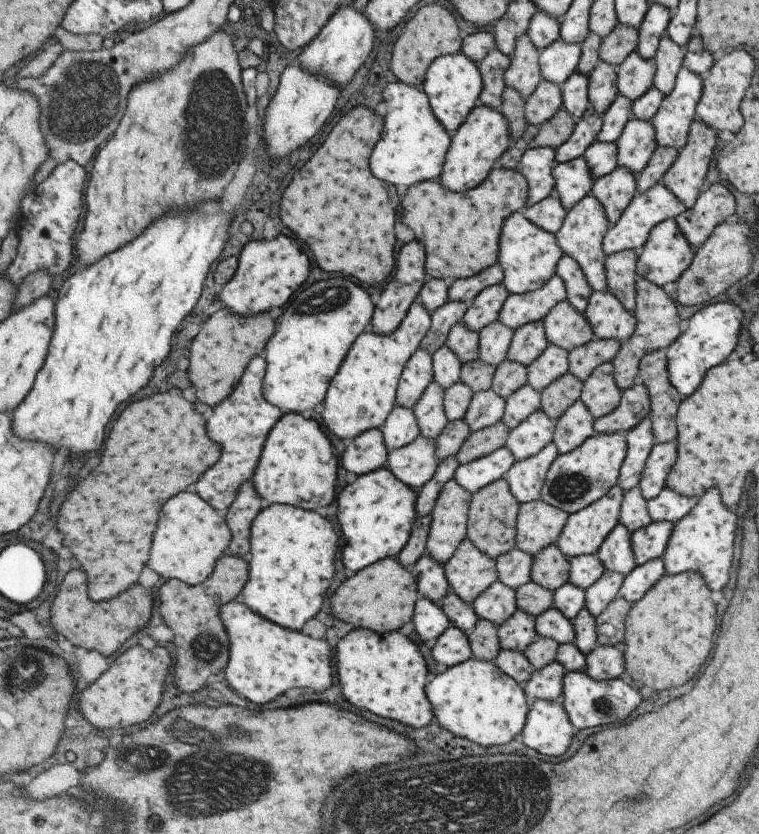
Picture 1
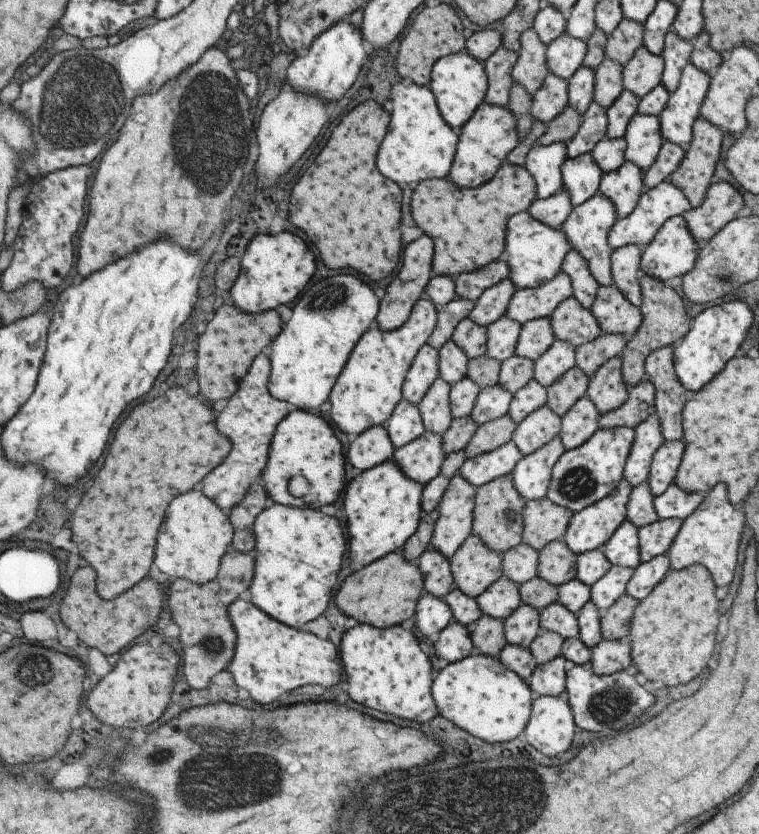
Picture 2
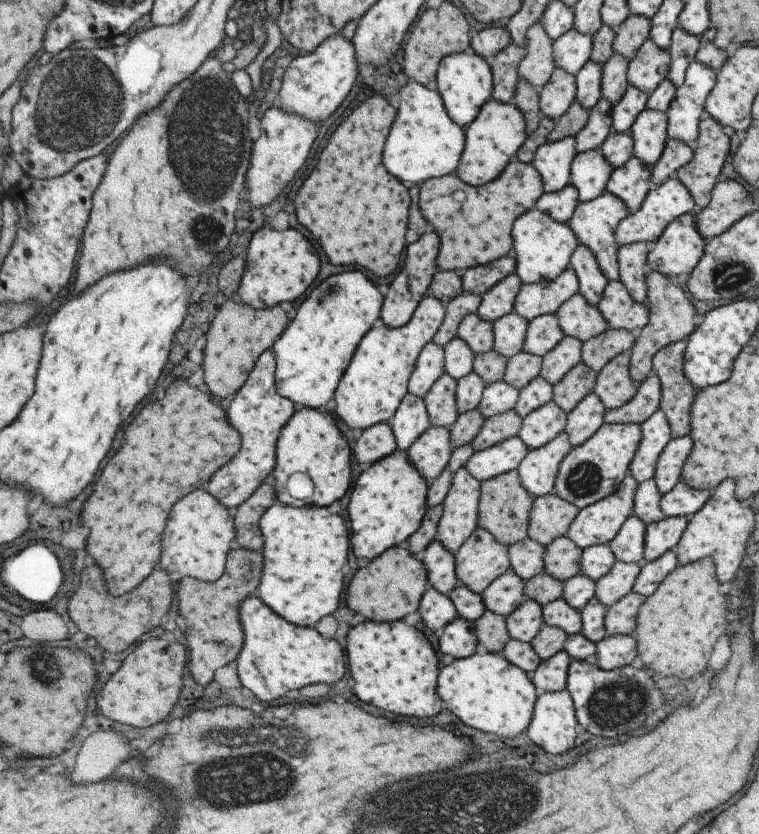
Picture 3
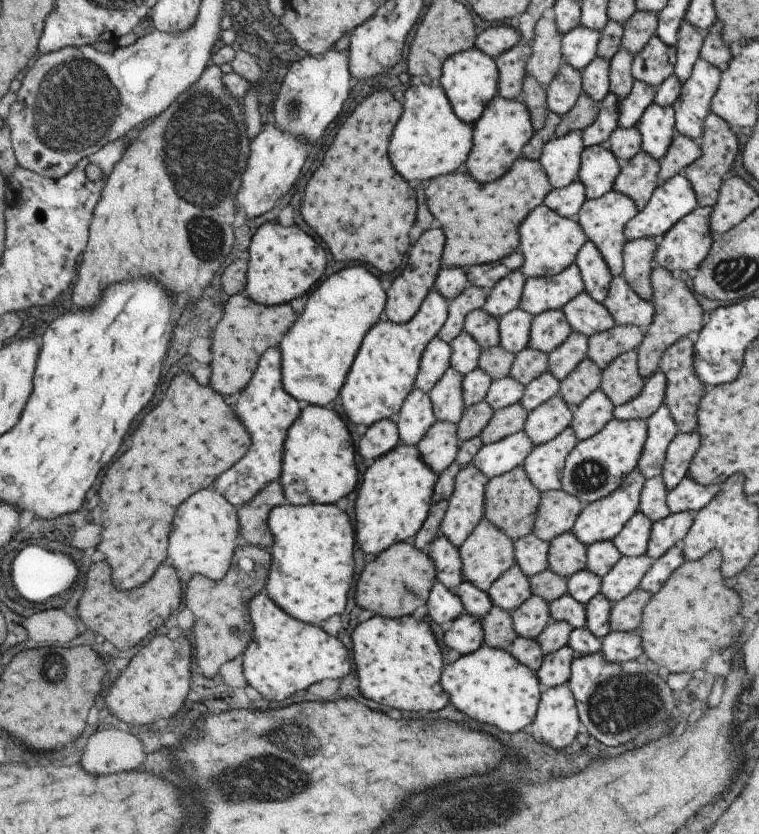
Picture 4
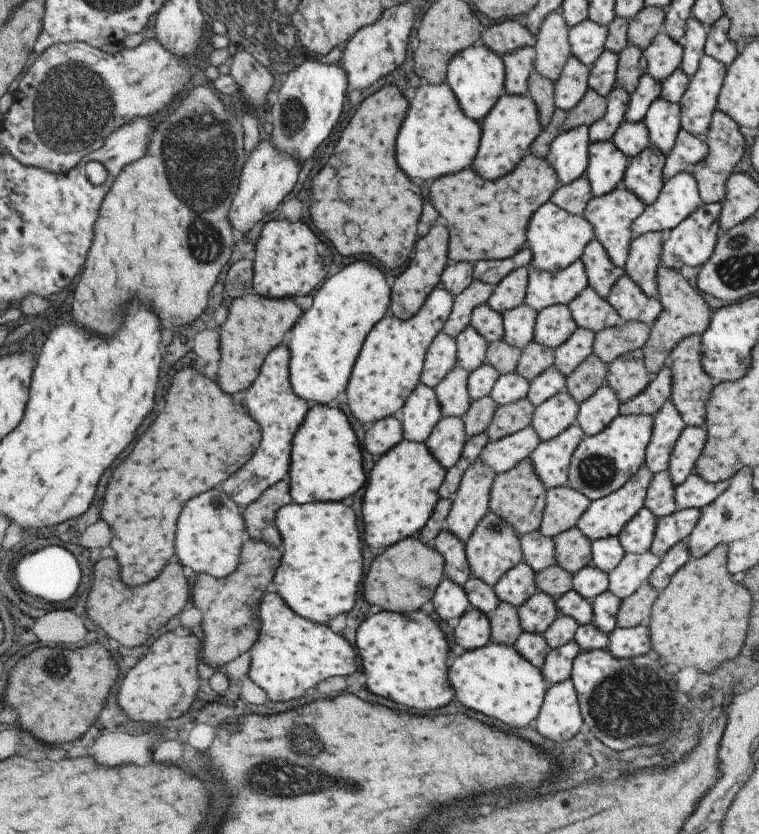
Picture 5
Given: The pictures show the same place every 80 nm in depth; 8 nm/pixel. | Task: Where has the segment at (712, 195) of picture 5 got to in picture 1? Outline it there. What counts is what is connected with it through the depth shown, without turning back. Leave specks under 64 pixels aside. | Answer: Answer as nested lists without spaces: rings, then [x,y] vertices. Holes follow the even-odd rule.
[[[701,121],[689,125],[686,143],[677,150],[674,163],[662,176],[663,183],[685,206],[689,208],[701,194],[699,188],[715,146],[715,131]]]

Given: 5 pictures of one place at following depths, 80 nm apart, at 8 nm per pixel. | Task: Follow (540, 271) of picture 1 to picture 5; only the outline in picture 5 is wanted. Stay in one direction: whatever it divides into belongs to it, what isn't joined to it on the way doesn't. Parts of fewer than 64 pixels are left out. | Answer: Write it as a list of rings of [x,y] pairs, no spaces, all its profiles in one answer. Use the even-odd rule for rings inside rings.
[[[551,201],[544,202],[537,210],[531,215],[528,225],[526,226],[526,246],[532,252],[532,259],[527,269],[535,267],[539,270],[554,273],[558,270],[567,268],[571,263],[574,263],[580,258],[585,245],[593,239],[593,227],[583,215],[574,215],[562,208],[559,208]]]

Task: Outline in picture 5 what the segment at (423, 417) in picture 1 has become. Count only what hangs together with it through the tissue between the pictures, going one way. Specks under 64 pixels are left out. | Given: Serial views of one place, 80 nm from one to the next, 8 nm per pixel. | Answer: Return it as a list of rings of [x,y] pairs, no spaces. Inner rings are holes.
[[[455,365],[432,389],[435,391],[441,417],[462,417],[468,406],[470,398],[466,389],[468,372]]]

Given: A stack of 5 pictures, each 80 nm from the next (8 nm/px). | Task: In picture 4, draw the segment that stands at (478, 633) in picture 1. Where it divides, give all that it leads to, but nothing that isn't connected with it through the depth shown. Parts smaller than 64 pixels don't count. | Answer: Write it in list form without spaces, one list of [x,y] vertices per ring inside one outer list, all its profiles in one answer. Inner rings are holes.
[[[493,605],[489,612],[481,619],[483,644],[508,650],[516,637],[512,625],[512,613],[497,605]]]

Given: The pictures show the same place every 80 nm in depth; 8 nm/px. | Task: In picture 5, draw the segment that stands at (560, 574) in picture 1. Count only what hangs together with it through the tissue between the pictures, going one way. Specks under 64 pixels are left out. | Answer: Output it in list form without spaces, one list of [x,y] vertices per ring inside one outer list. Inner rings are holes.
[[[571,527],[552,538],[556,564],[573,574],[591,560],[591,541],[577,527]]]

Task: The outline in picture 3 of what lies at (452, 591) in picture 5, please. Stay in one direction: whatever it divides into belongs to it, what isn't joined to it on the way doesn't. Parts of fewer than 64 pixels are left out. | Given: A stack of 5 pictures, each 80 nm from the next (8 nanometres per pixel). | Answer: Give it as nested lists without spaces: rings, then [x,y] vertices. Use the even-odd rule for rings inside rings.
[[[431,586],[425,589],[418,604],[418,611],[423,625],[433,632],[443,628],[457,616],[449,597]]]

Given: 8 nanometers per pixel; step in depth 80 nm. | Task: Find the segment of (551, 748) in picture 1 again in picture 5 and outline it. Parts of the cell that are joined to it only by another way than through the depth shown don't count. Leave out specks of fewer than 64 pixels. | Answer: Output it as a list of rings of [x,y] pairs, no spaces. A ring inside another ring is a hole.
[[[569,678],[549,684],[535,717],[535,730],[549,740],[569,740],[583,724],[576,692]]]

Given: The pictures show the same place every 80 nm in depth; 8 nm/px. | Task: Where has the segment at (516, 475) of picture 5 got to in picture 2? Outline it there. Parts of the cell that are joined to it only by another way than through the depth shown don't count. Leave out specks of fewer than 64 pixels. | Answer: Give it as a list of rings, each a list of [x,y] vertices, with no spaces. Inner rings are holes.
[[[511,473],[494,478],[476,488],[473,497],[471,534],[477,535],[487,548],[504,553],[521,543],[525,500],[515,490]]]

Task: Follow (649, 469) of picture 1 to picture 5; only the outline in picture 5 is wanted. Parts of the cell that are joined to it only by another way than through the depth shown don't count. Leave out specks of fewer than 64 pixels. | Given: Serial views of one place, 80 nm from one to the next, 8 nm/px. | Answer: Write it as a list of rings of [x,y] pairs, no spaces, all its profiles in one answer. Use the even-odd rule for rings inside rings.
[[[687,425],[680,432],[673,445],[669,460],[668,473],[674,486],[680,485],[694,470],[697,457],[706,443],[705,427]]]

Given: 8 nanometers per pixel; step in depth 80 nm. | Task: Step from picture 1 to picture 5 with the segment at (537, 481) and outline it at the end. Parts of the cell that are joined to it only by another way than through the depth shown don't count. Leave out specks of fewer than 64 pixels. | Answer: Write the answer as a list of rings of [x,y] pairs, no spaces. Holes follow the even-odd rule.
[[[577,422],[558,435],[540,441],[528,456],[546,489],[567,484],[567,467],[575,447],[585,436]]]

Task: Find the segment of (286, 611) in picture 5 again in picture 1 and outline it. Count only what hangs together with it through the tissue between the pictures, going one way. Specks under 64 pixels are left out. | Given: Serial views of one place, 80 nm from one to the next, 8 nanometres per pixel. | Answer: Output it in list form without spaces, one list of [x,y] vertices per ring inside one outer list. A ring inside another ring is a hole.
[[[243,599],[227,603],[221,611],[222,619],[226,624],[231,642],[231,658],[224,669],[230,688],[255,704],[267,704],[275,700],[277,696],[284,694],[289,688],[311,688],[315,692],[323,692],[331,686],[333,674],[331,674],[331,648],[327,646],[325,639],[314,639],[301,631],[286,629],[280,624],[274,623],[267,617],[256,613]]]

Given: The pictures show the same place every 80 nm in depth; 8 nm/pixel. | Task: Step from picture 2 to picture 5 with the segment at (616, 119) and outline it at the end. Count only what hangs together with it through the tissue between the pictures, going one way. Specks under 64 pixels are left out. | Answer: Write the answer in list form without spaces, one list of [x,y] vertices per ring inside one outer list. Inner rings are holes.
[[[643,73],[639,77],[637,88],[632,92],[628,100],[624,120],[635,122],[642,120],[653,100],[660,96],[661,82],[652,79],[650,74]]]

